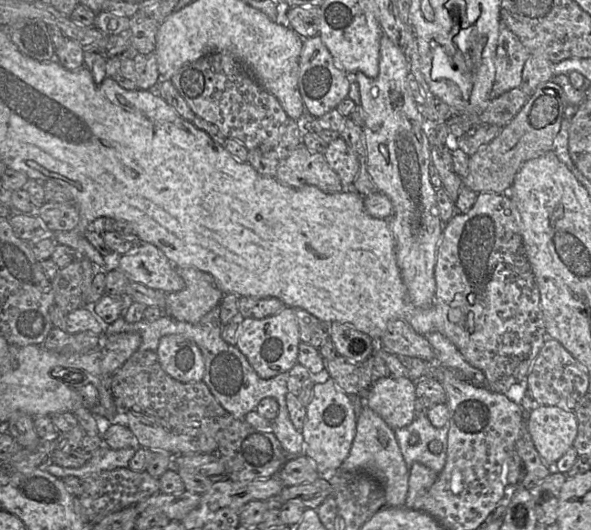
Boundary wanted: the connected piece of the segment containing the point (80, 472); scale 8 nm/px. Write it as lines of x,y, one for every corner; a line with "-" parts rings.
103,443
101,447
91,453
90,459
82,467
65,468
50,464
44,466
44,470
60,479
74,476
83,480
92,474
97,474
102,471
128,468
129,462
136,450
131,447
114,450

